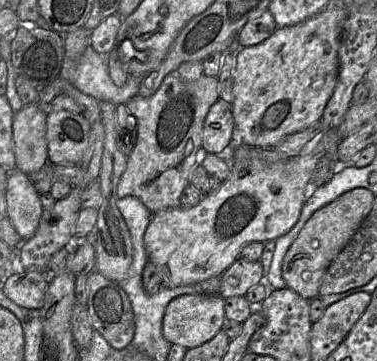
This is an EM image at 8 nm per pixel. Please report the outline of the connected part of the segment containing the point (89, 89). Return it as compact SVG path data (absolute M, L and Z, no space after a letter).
M88 45L73 73L73 85L97 101L107 101L118 106L126 105L138 94L143 77L132 78L129 75L126 84L117 87L109 74L108 54L98 53Z

